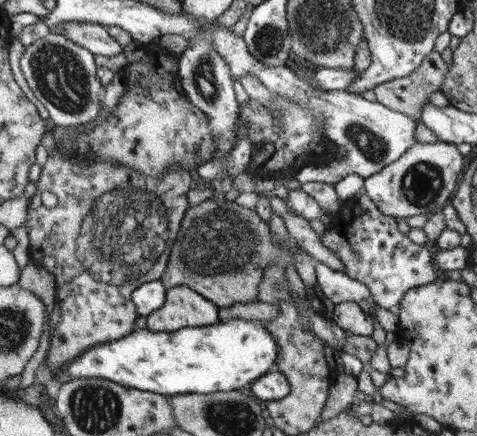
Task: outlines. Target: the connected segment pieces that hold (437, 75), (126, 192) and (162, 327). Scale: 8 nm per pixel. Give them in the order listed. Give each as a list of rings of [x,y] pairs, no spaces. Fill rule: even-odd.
[[[434,50],[412,74],[375,86],[377,100],[418,122],[423,104],[429,100],[430,94],[441,90],[449,71],[440,55]]]
[[[57,148],[50,149],[41,169],[35,195],[29,201],[29,219],[24,227],[29,234],[30,259],[54,274],[56,305],[62,308],[62,319],[48,350],[49,380],[55,380],[61,374],[61,366],[85,350],[118,340],[136,328],[139,314],[131,302],[131,292],[141,284],[161,280],[182,219],[189,208],[187,194],[191,190],[193,176],[188,166],[181,166],[179,162],[156,179],[156,176],[146,176],[111,160],[77,160]],[[42,192],[56,194],[58,203],[53,208],[47,208],[40,199]]]
[[[187,286],[167,289],[164,304],[147,316],[150,332],[174,332],[179,328],[210,326],[219,320],[218,307]]]

